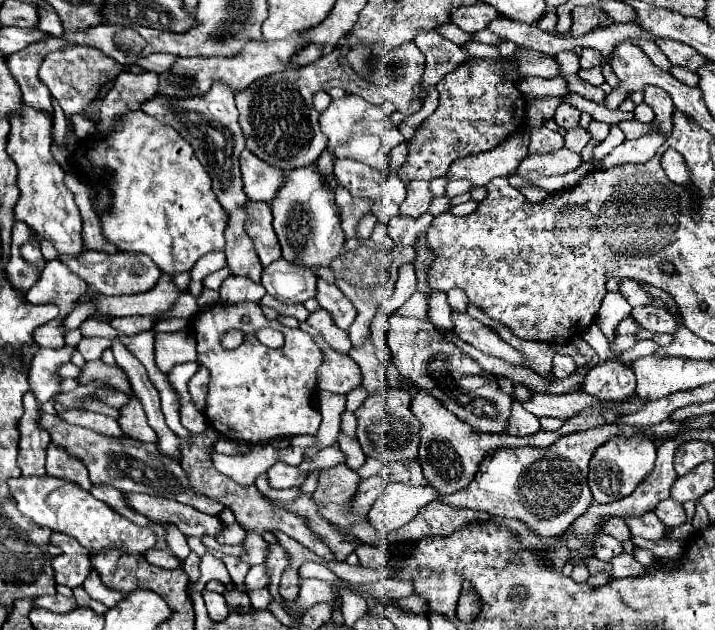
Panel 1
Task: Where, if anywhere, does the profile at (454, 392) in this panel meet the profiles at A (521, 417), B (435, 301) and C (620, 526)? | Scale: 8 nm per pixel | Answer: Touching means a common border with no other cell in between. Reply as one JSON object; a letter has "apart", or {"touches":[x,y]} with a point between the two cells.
{"A":{"touches":[508,418]},"B":{"touches":[435,326]},"C":"apart"}

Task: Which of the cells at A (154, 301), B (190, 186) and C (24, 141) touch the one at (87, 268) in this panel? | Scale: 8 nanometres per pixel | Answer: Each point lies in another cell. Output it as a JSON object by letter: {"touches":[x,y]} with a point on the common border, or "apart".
{"A":{"touches":[132,293]},"B":{"touches":[144,254]},"C":{"touches":[73,256]}}

